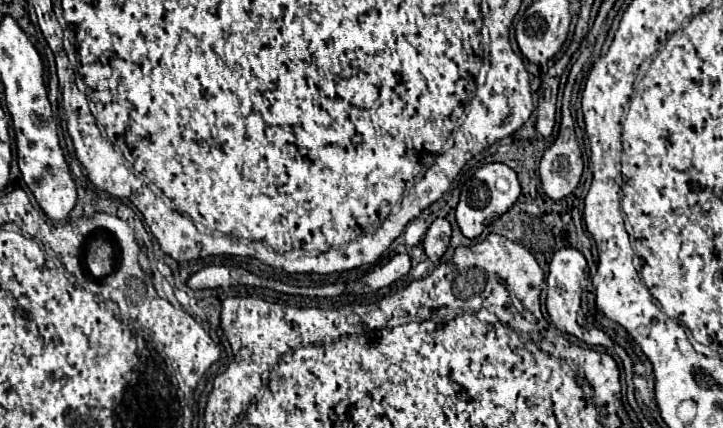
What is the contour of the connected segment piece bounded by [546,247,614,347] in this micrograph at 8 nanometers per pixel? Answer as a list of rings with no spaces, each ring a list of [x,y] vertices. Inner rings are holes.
[[[564,247],[560,251],[554,253],[552,261],[550,261],[550,273],[548,273],[548,293],[546,293],[546,309],[548,315],[552,319],[552,323],[564,331],[570,333],[574,337],[578,337],[580,341],[588,343],[588,345],[600,345],[600,347],[614,347],[614,341],[600,329],[592,327],[586,323],[582,311],[580,311],[580,295],[582,295],[582,277],[586,271],[586,259],[580,251],[572,249],[572,247]]]

